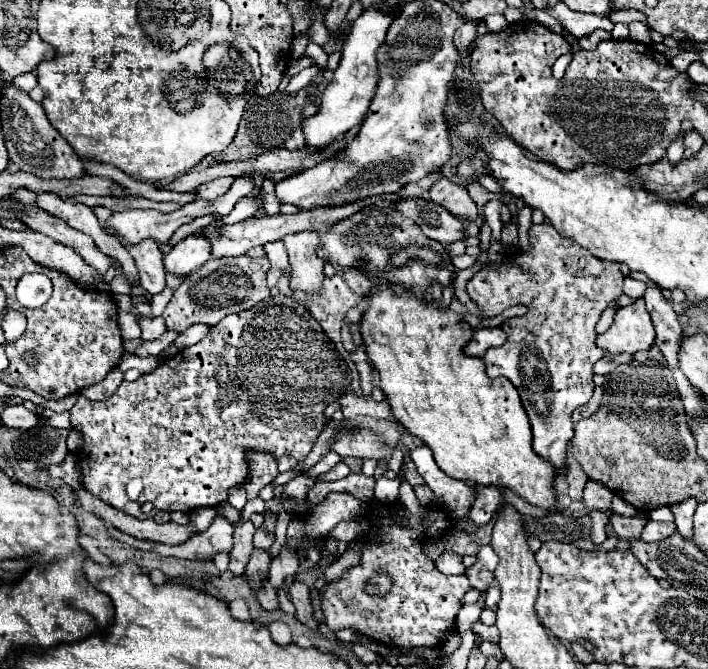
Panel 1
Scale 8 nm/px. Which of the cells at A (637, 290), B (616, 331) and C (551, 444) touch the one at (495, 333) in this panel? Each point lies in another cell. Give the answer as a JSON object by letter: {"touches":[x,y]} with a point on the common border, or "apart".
{"A":"apart","B":"apart","C":{"touches":[501,345]}}

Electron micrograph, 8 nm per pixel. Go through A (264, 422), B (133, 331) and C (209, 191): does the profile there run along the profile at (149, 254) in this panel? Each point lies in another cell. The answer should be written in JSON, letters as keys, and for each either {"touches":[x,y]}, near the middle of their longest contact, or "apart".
{"A":"apart","B":"apart","C":"apart"}

